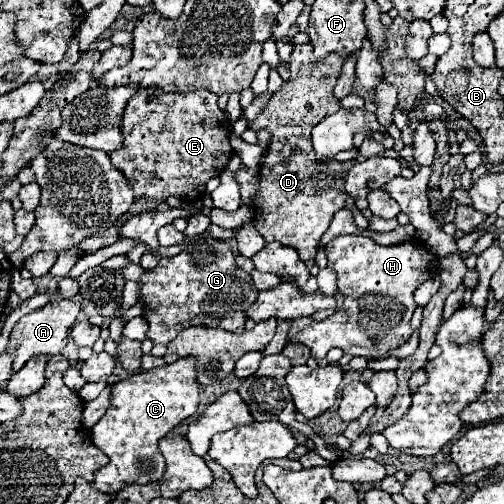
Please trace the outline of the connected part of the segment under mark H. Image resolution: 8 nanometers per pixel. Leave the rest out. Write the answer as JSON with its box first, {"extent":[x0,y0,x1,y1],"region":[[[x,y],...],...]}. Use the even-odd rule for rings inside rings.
{"extent":[290,234,438,360],"region":[[[358,234],[336,236],[334,240],[330,240],[326,244],[326,250],[328,250],[328,268],[336,270],[336,274],[338,274],[338,286],[340,286],[340,294],[344,296],[344,304],[340,310],[336,310],[336,314],[332,314],[324,322],[312,322],[310,326],[306,326],[290,342],[294,342],[294,344],[304,342],[304,346],[308,346],[312,350],[312,356],[318,360],[322,360],[326,356],[326,352],[334,346],[342,348],[344,354],[364,356],[366,360],[388,358],[392,350],[400,348],[406,340],[410,340],[410,336],[412,336],[410,318],[416,308],[412,294],[422,282],[426,282],[428,278],[438,274],[438,258],[434,254],[430,254],[426,250],[426,246],[418,240],[402,242],[402,244],[394,244],[394,246],[380,246],[374,240],[370,240],[366,236],[358,236]]]}

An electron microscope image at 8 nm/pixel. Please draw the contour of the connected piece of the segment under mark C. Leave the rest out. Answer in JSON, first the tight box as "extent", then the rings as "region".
{"extent":[92,356,200,494],"region":[[[186,356],[176,360],[174,364],[166,364],[162,368],[152,368],[134,374],[132,378],[120,380],[116,384],[108,384],[108,388],[110,388],[110,408],[92,426],[92,442],[110,458],[110,464],[94,474],[96,476],[94,486],[104,494],[116,494],[128,484],[148,484],[162,478],[166,464],[164,464],[164,456],[158,450],[158,440],[164,438],[168,432],[172,432],[172,428],[178,426],[184,418],[192,416],[200,404],[194,358]]]}

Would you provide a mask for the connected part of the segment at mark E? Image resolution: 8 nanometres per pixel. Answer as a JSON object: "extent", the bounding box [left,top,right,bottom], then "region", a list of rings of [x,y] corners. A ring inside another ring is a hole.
{"extent":[110,90,232,218],"region":[[[138,90],[130,98],[120,124],[124,144],[110,154],[112,164],[124,170],[136,194],[136,202],[126,212],[126,218],[158,208],[168,196],[198,200],[206,188],[204,180],[220,176],[232,156],[232,146],[228,138],[230,118],[216,102],[218,96],[210,90],[188,94]]]}

